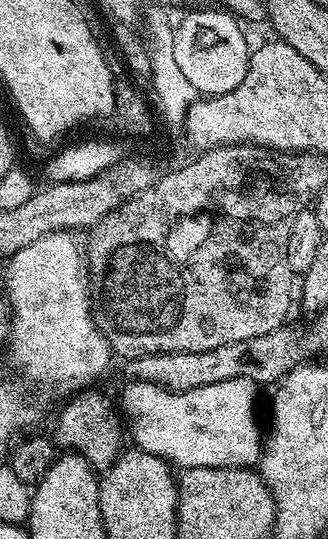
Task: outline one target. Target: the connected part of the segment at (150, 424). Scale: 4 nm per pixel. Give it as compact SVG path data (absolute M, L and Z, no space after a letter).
M137 379L122 389L120 413L128 426L128 433L134 436L133 444L145 453L156 455L170 462L179 470L196 467L217 469L244 469L259 464L264 448L264 429L258 426L259 386L248 379L228 379L224 383L210 383L208 387L190 389L187 393L175 393L151 381Z

